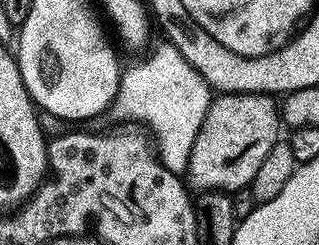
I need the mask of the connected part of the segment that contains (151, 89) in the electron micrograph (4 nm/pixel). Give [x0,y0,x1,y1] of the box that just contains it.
[111,41,212,171]

